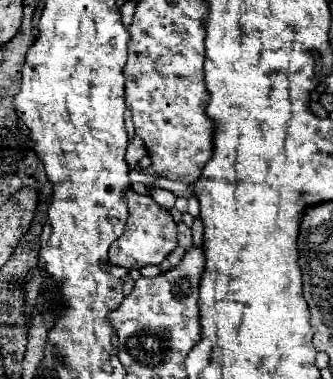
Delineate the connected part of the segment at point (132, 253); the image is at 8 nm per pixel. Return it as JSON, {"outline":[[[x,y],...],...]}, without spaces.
{"outline":[[[128,189],[124,193],[126,205],[128,205],[128,221],[124,227],[124,233],[110,245],[110,263],[124,267],[124,269],[140,269],[144,265],[160,265],[170,251],[178,247],[176,243],[176,223],[172,215],[150,197],[140,195],[134,189]]]}

